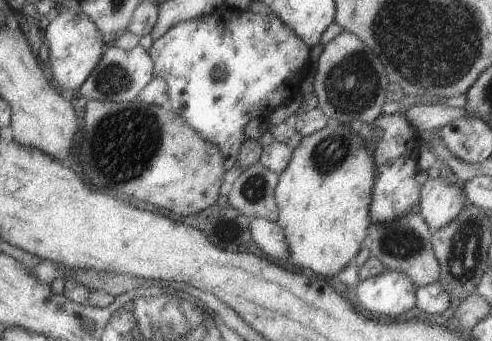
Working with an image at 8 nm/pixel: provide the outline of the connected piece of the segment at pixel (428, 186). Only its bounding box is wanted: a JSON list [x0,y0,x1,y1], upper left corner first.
[419,178,467,230]

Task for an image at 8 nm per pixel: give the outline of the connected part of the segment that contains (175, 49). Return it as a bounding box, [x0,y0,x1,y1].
[147,12,311,172]

